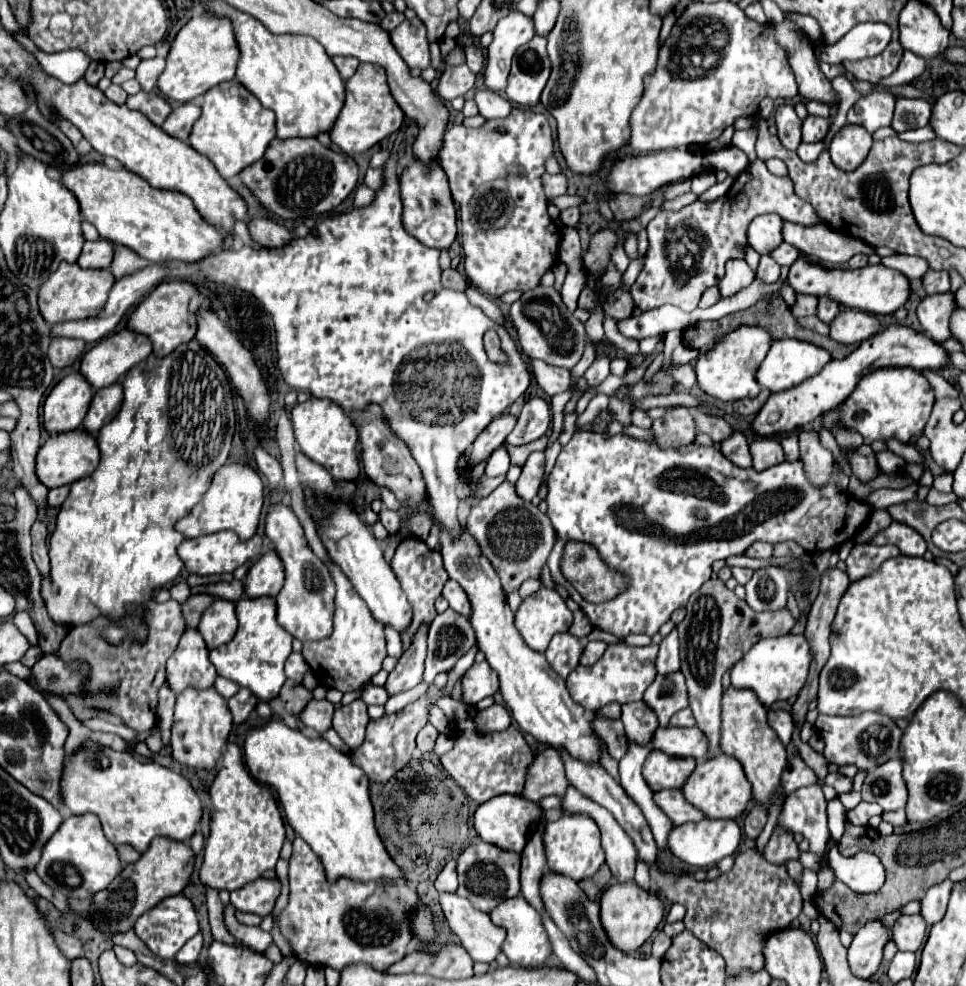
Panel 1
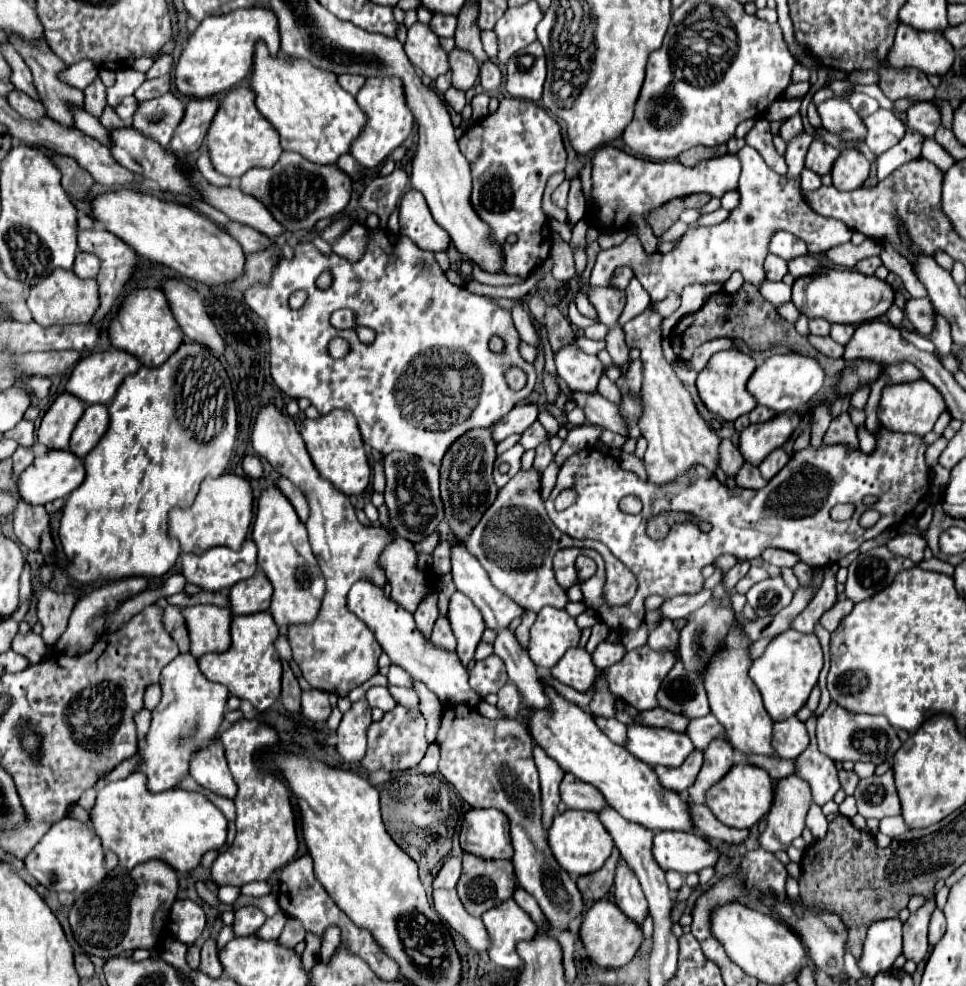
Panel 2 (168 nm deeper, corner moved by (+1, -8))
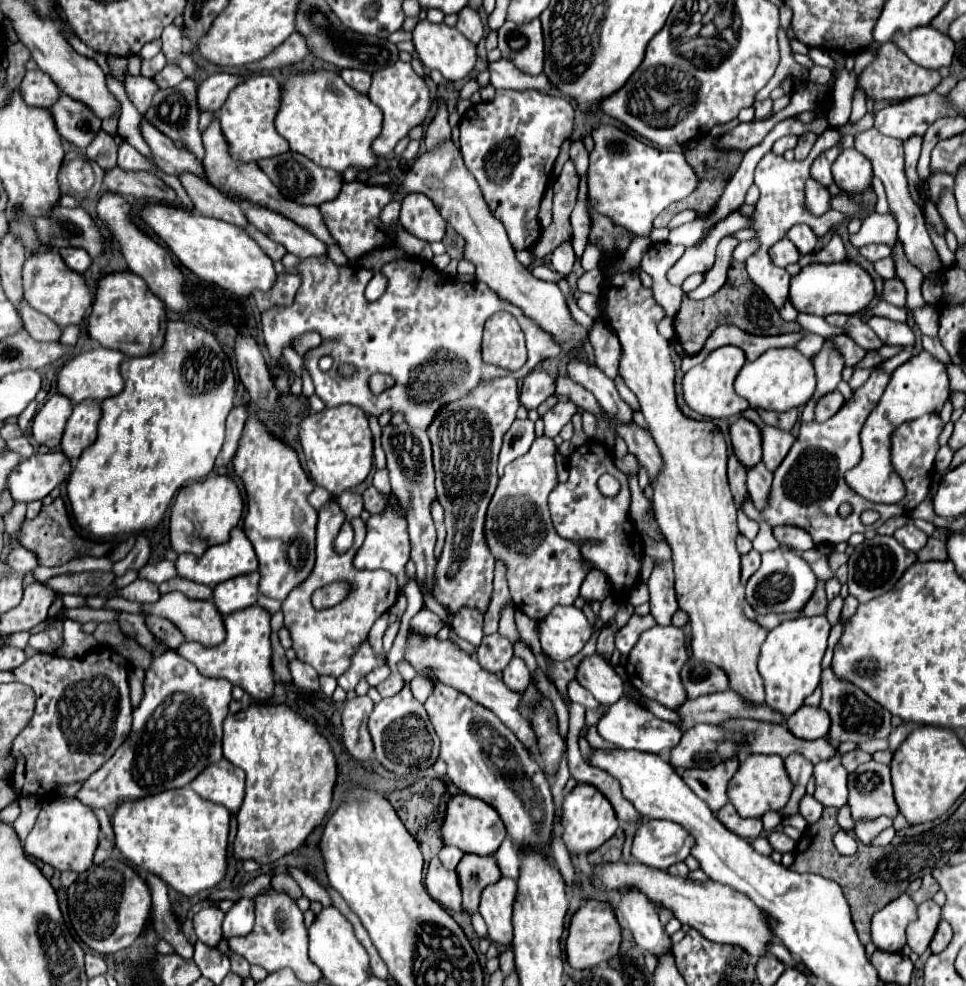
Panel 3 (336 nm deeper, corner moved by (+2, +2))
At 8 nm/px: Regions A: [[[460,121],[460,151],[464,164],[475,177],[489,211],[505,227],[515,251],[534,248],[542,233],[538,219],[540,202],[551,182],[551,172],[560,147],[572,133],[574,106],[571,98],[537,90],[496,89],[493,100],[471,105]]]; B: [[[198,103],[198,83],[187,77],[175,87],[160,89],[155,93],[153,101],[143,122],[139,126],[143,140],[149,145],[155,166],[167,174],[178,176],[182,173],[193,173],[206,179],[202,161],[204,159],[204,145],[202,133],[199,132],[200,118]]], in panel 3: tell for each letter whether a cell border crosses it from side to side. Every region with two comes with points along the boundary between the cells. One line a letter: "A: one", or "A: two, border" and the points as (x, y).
A: one
B: two, border (144, 116), (174, 142), (188, 149), (201, 163)

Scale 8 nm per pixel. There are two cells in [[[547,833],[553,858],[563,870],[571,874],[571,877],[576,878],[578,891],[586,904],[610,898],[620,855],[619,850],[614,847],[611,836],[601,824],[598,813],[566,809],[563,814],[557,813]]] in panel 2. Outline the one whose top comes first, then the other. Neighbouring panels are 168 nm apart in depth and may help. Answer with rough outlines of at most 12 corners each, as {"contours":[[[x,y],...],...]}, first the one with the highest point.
{"contours":[[[593,811],[557,813],[553,858],[573,878],[600,870],[614,841]],[[619,857],[576,878],[586,904],[612,896]]]}

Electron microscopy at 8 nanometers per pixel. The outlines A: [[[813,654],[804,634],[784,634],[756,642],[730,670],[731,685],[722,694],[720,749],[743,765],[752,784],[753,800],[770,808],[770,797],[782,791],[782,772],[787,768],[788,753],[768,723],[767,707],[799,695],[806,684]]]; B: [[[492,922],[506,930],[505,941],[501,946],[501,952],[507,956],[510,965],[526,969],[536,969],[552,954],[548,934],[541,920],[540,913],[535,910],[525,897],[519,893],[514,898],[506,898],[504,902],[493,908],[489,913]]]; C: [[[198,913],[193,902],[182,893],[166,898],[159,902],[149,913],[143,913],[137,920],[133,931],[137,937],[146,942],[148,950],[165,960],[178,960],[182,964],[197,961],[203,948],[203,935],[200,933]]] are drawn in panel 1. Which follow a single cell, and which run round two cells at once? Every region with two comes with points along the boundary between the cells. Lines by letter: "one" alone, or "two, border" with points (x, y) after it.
A: two, border (731, 685), (748, 687), (766, 707)
B: one
C: two, border (199, 933), (195, 933), (176, 952), (174, 959)

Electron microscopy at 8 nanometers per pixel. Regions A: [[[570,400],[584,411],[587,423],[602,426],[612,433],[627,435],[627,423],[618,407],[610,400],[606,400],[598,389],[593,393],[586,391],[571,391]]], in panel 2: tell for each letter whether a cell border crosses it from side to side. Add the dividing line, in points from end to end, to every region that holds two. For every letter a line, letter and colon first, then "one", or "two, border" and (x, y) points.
A: one

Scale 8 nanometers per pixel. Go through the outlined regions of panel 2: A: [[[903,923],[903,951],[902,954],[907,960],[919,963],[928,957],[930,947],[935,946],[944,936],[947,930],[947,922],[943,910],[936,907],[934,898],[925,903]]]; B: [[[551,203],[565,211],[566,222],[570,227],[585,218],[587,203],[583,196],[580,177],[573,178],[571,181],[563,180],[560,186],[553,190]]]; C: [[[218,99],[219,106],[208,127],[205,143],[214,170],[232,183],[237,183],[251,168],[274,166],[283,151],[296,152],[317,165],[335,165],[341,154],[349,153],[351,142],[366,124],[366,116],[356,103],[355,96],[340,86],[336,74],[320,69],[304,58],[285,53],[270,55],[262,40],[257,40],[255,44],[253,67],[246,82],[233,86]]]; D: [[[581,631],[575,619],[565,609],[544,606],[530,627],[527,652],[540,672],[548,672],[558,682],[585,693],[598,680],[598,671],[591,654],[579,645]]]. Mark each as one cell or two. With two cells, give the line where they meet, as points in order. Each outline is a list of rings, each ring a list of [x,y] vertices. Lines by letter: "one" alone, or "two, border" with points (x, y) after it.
A: two, border (935, 906), (930, 913), (926, 934), (930, 946)
B: two, border (571, 181), (567, 195), (564, 209)
C: two, border (246, 81), (253, 94), (255, 108), (275, 129), (283, 150)
D: two, border (579, 646), (571, 647), (548, 671)

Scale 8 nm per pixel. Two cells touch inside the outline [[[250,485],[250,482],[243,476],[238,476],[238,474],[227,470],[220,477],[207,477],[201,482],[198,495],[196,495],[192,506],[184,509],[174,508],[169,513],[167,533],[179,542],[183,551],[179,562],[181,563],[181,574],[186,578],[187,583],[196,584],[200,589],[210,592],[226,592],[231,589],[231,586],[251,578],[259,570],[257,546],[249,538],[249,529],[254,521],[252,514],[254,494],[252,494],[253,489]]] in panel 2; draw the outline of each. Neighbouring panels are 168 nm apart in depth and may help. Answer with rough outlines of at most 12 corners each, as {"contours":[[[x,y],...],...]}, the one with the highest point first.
{"contours":[[[207,477],[167,533],[183,552],[235,551],[254,521],[250,482]],[[249,537],[238,551],[183,552],[187,583],[226,592],[259,570]]]}

